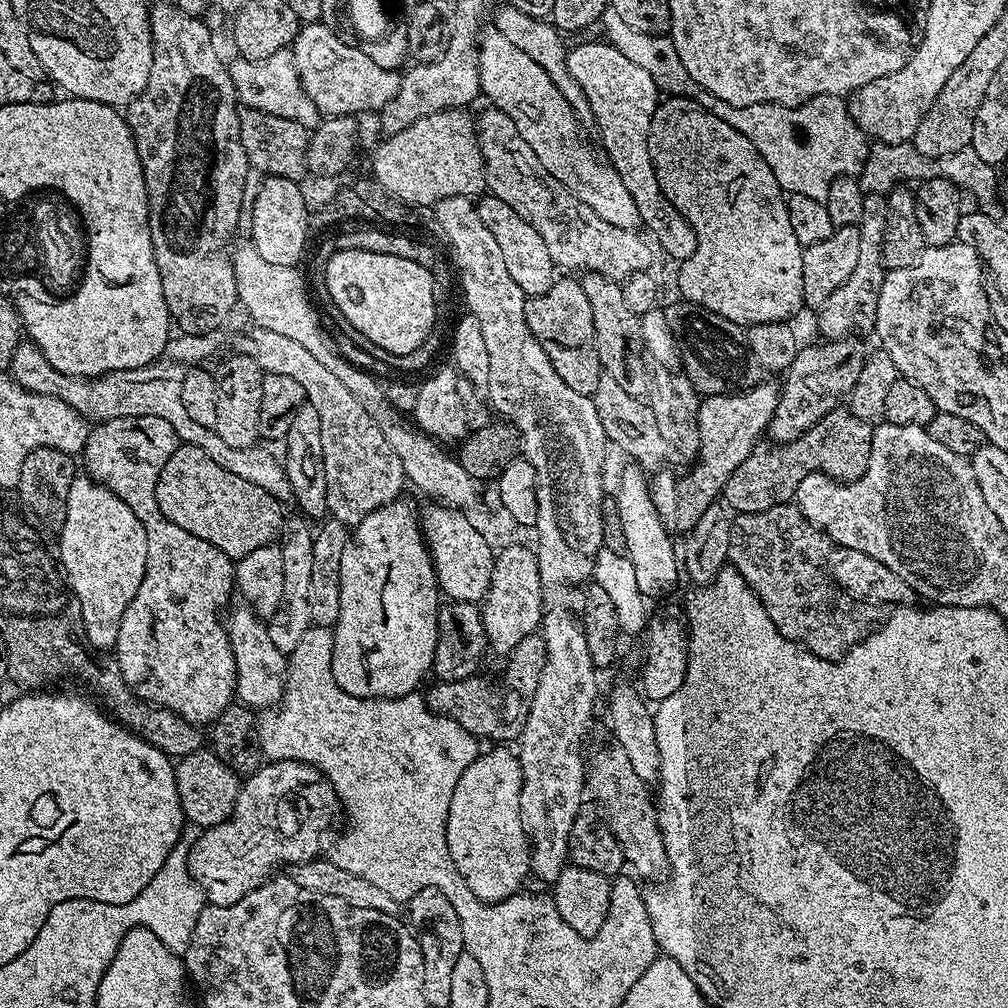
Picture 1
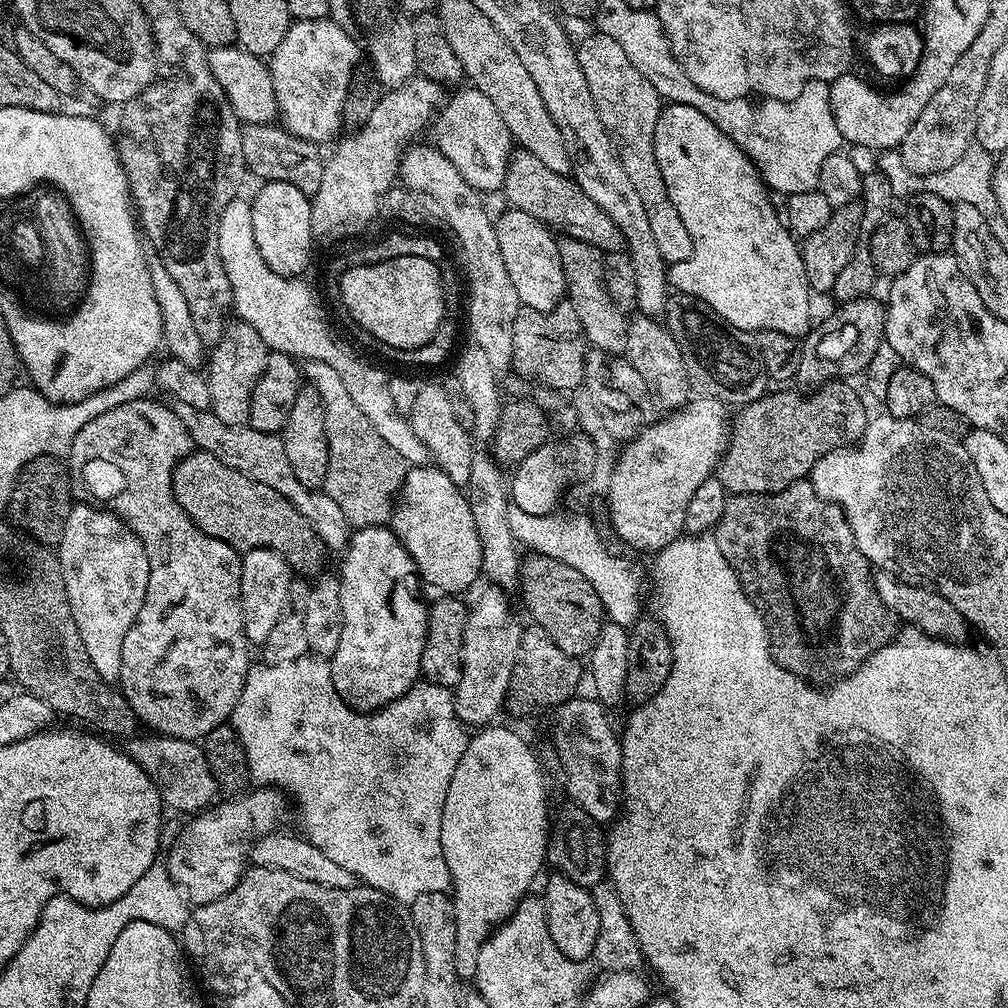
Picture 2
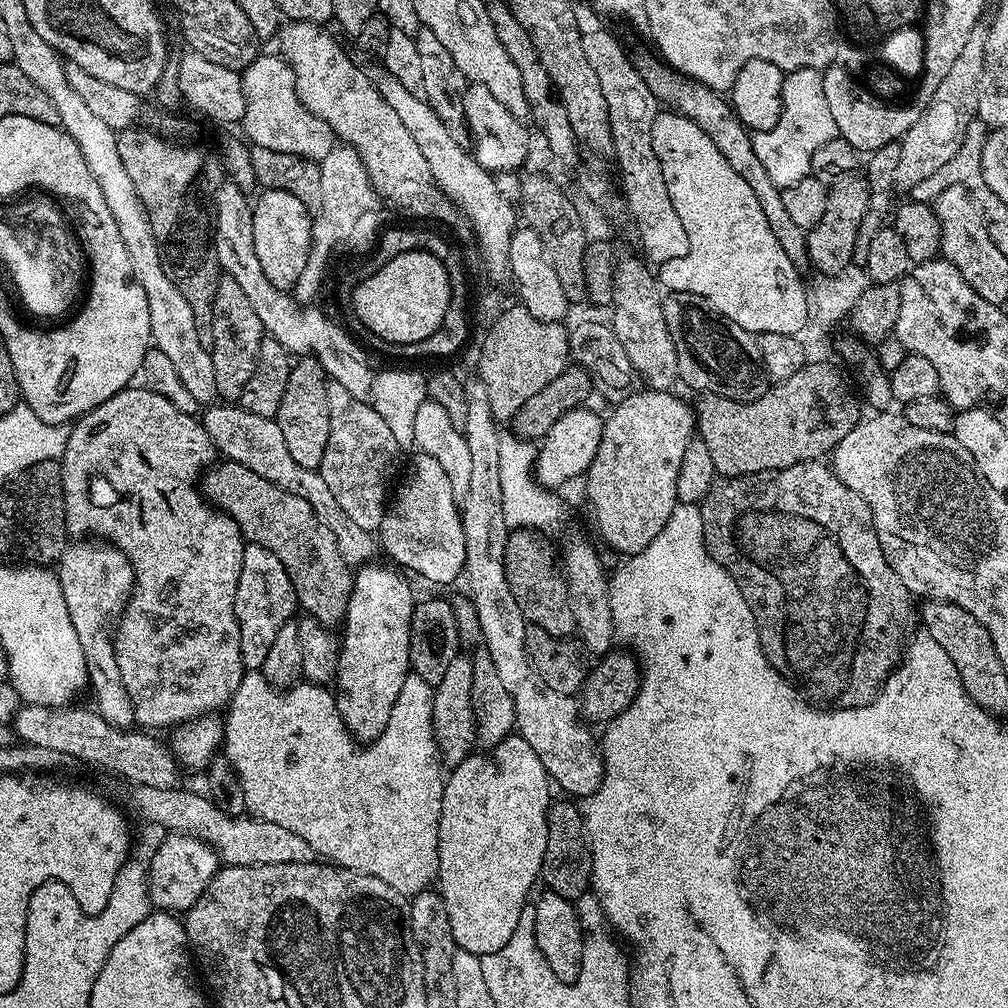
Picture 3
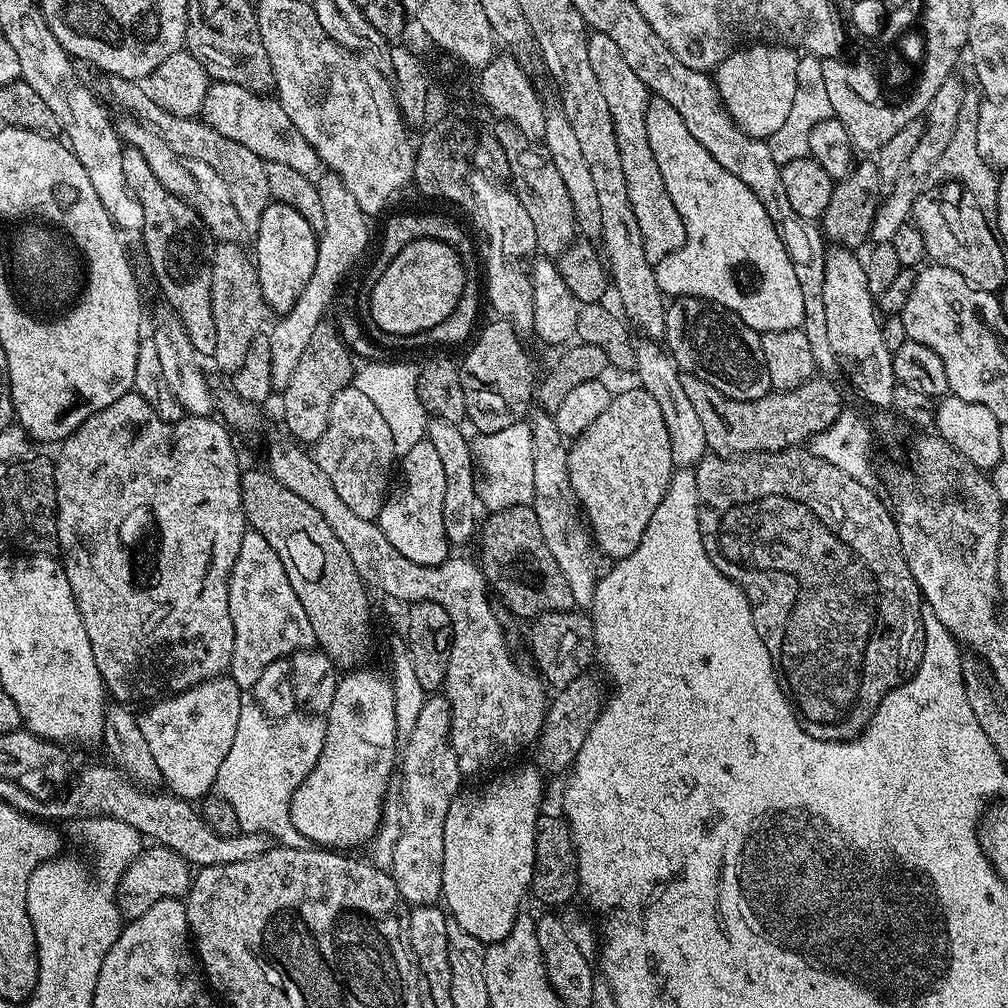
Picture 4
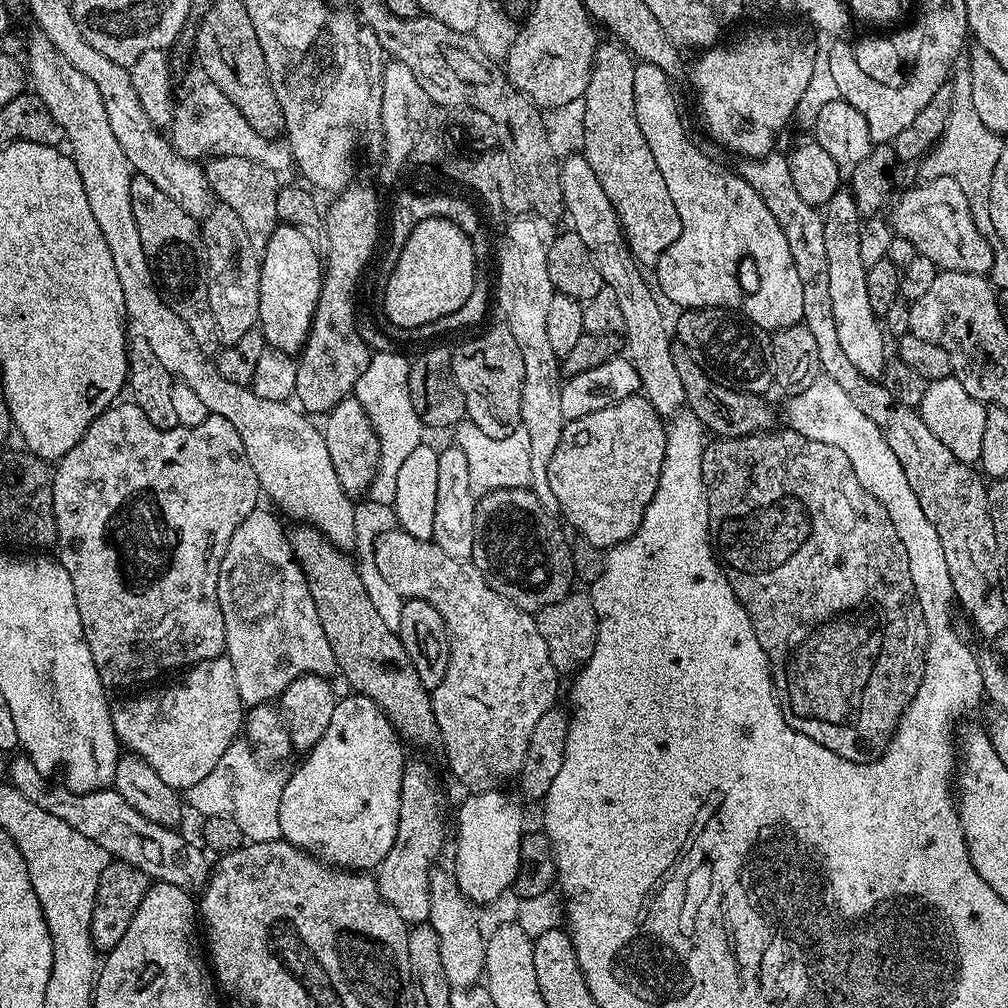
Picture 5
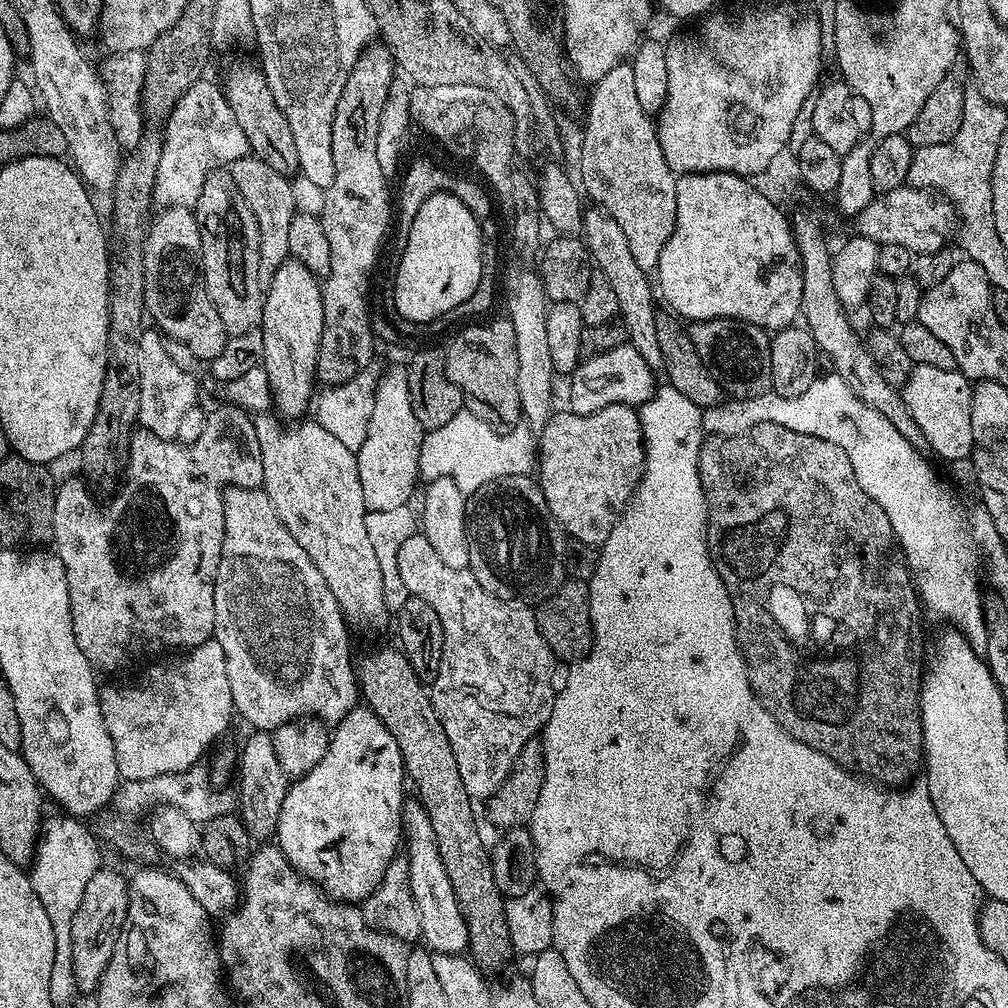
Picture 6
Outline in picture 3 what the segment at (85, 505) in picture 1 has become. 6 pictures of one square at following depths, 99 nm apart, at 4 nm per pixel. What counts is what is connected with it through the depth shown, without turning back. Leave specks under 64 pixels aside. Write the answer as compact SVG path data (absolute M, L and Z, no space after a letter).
M80 538L65 548L58 562L58 575L70 622L74 622L78 642L82 645L82 655L86 657L88 688L96 699L95 711L110 726L131 729L136 724L134 706L130 702L130 694L126 694L122 674L118 671L112 638L120 613L132 597L132 585L136 583L132 562L112 544Z

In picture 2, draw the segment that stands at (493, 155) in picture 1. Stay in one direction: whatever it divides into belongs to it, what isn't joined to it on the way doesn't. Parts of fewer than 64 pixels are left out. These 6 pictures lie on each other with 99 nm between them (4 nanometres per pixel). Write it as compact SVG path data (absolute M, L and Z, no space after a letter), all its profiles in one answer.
M523 150L513 151L508 172L504 175L502 192L508 195L508 204L513 209L532 214L548 228L565 237L592 244L605 254L624 248L624 239L618 226L610 222L610 217L603 210L598 210L598 205L592 199L586 198L575 179L554 174L554 170L546 170L546 166L542 166L534 154Z

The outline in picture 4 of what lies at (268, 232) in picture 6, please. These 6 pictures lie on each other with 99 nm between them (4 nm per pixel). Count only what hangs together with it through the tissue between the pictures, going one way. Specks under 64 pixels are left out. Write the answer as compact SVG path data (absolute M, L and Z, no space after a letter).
M105 75L103 79L103 83L94 86L101 97L113 100L124 114L160 133L160 137L170 146L170 150L174 150L174 154L182 154L182 158L194 158L198 162L206 162L206 166L210 166L210 170L214 170L222 178L222 182L226 182L226 190L230 190L230 202L234 202L234 210L238 210L238 218L245 233L255 234L262 222L262 210L266 210L266 206L273 203L270 183L266 176L265 160L254 154L254 150L246 150L246 146L218 134L208 127L203 119L172 116L162 111L158 102L150 98L147 87L141 86L137 81L109 75Z

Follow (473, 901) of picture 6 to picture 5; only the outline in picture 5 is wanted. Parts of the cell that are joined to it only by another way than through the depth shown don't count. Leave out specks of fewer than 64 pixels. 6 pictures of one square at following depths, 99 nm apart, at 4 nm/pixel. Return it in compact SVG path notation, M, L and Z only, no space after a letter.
M296 526L296 529L291 529L290 539L292 555L300 563L300 568L308 580L314 606L318 606L318 618L322 618L326 642L330 642L330 650L334 650L336 672L344 675L345 682L352 687L349 689L355 695L370 698L388 715L396 735L405 745L413 744L416 748L437 747L440 744L440 731L434 718L429 689L422 686L422 678L418 678L418 670L414 670L414 662L410 662L410 654L406 654L406 646L402 646L398 633L382 622L377 607L370 602L370 596L360 577L361 569L355 566L343 549L335 548L316 528Z

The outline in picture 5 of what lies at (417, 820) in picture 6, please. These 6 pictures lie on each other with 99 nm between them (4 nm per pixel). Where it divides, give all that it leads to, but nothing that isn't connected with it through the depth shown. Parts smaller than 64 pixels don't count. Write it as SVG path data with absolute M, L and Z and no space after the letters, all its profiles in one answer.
M439 870L430 872L430 914L427 923L438 936L442 952L442 966L446 969L448 984L453 990L475 988L484 975L484 949L486 932L476 921L477 909L465 898L456 885L455 875Z

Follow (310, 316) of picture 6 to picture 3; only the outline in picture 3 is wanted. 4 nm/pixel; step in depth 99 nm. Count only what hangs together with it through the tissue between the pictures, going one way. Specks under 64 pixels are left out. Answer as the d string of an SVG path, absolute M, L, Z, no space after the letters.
M265 188L252 204L254 254L262 265L262 274L285 290L295 289L302 269L306 267L312 245L312 216L306 206L286 190Z

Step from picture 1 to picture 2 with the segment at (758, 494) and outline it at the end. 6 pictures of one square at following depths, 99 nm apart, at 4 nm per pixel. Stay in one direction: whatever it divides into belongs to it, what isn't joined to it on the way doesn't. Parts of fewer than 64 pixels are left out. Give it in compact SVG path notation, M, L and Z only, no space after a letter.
M837 378L819 385L817 392L812 392L809 396L803 396L800 392L775 392L769 391L761 400L755 400L749 404L743 405L739 409L740 412L731 417L730 420L730 435L728 437L728 447L724 450L724 455L720 457L718 465L718 479L720 485L724 487L725 493L741 496L742 494L774 494L786 490L786 486L790 486L794 482L805 479L811 473L814 462L818 462L818 458L825 456L827 452L833 452L835 448L855 445L862 438L862 434L866 430L870 419L870 412L864 409L864 404L860 401L860 396L851 388L851 383L845 382L843 379Z

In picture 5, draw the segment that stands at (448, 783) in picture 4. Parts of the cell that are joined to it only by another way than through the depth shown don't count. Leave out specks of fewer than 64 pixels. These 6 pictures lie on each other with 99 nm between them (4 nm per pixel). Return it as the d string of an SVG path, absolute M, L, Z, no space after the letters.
M409 759L404 765L402 790L398 806L398 834L390 854L375 869L374 879L380 897L403 918L404 923L415 926L425 923L430 914L430 872L444 848L444 812L440 807L444 796L440 793L440 780L424 760Z

